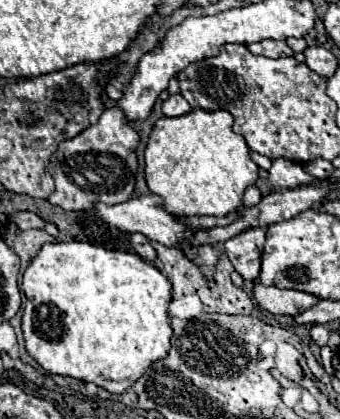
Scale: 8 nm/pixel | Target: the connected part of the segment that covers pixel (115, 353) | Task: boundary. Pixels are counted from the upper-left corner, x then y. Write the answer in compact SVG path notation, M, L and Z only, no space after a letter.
M89 242L43 244L23 274L21 288L27 296L23 312L23 336L27 352L51 374L71 376L121 394L171 348L171 324L167 306L171 282L135 252L107 250Z

